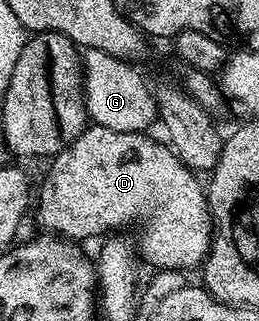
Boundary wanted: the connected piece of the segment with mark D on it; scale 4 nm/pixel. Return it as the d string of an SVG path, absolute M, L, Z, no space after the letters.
M91 124L83 129L79 135L67 149L62 149L59 153L55 153L49 162L50 170L46 173L46 178L42 181L42 190L36 193L36 209L38 205L38 213L36 212L36 221L39 226L42 225L43 230L49 231L51 234L65 237L75 243L85 242L85 237L94 237L97 233L102 233L105 229L114 229L110 231L118 231L121 225L138 224L138 241L136 240L136 249L140 254L141 260L147 261L150 265L155 265L158 269L190 269L201 266L206 259L206 253L210 249L210 238L212 236L212 222L210 219L210 204L206 202L206 190L203 182L196 176L193 169L190 169L174 154L169 144L153 141L150 135L146 133L125 133L124 131L108 131L108 127L100 127Z

